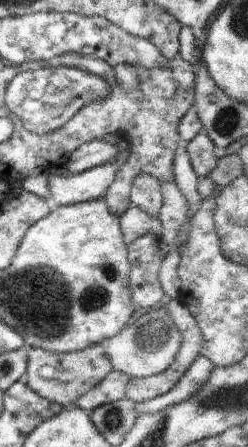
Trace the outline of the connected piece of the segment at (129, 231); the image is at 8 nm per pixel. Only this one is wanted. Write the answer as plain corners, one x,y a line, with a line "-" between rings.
135,206
129,208
119,216
120,230
123,234
124,244
129,245
142,237
146,232
159,232
161,223
155,213
141,210

